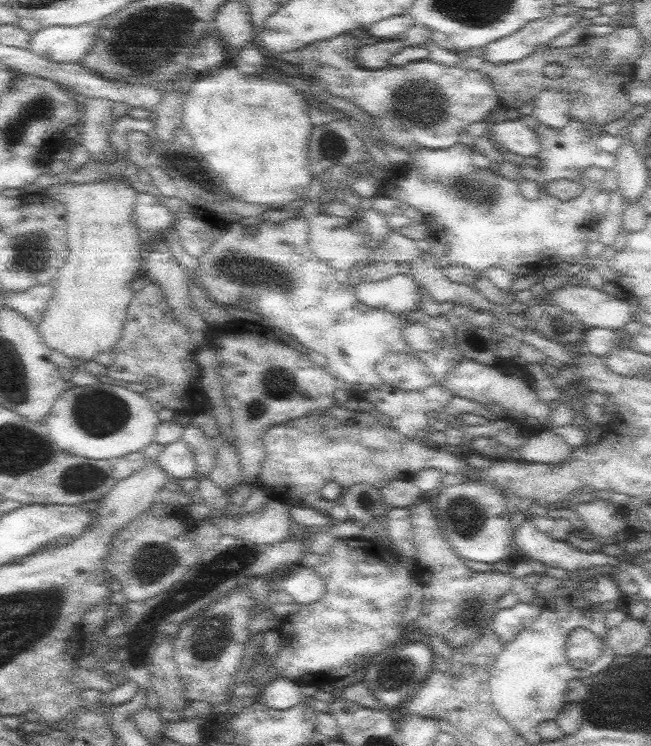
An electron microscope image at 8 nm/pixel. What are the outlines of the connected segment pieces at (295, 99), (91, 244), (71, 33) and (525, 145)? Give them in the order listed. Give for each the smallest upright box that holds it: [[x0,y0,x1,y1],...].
[[182,66,314,209],[38,176,145,362],[29,23,100,64],[488,118,541,162]]

